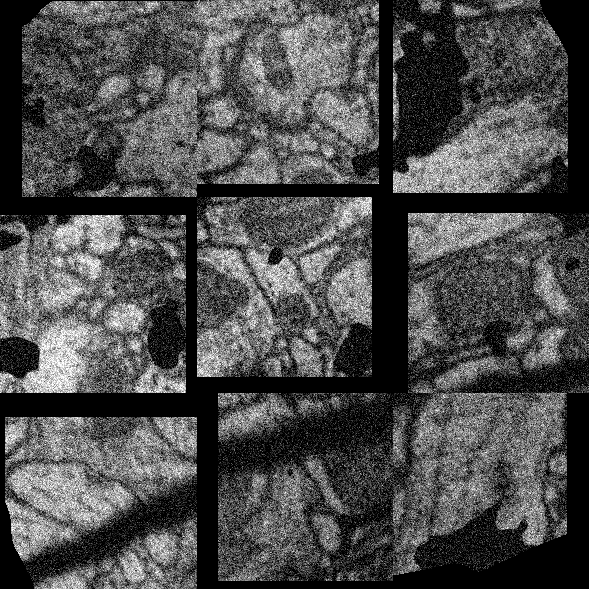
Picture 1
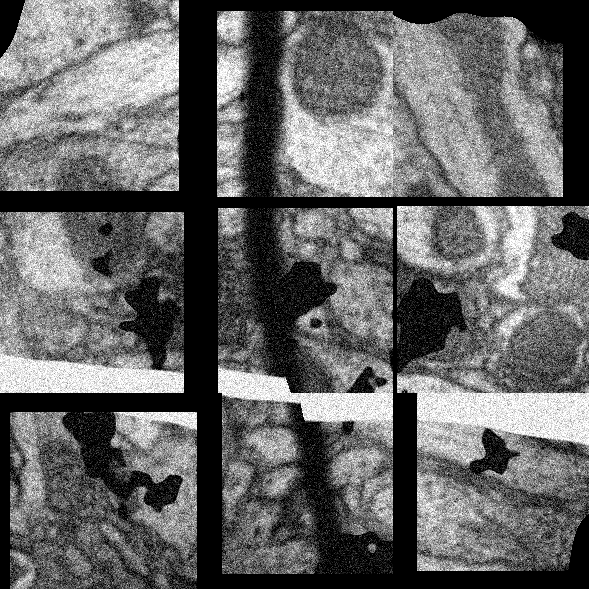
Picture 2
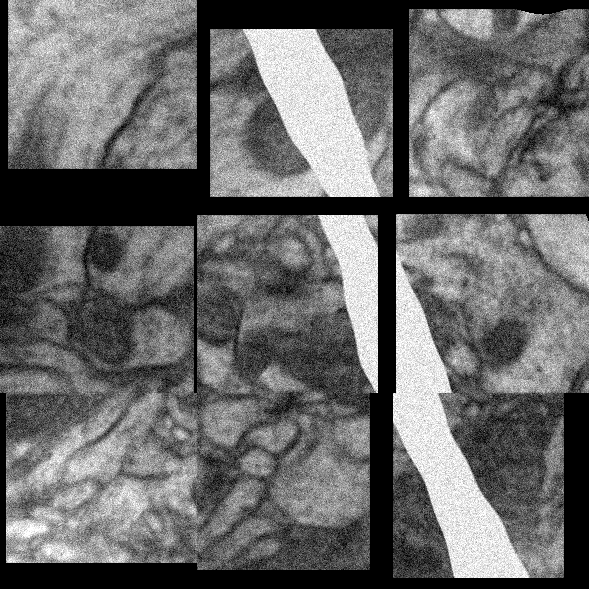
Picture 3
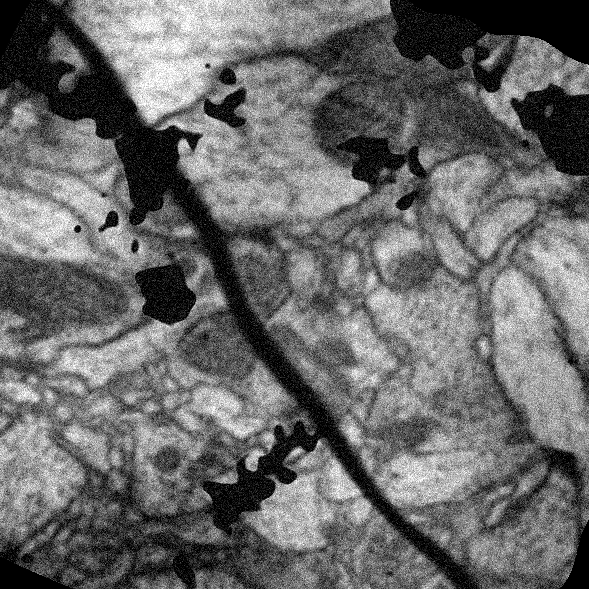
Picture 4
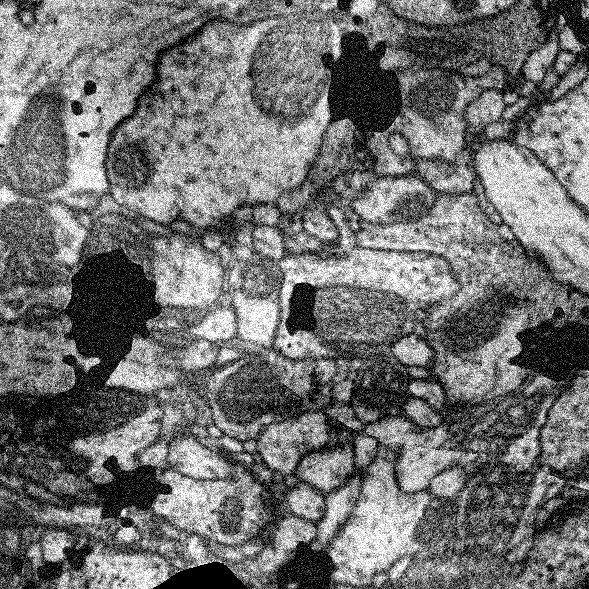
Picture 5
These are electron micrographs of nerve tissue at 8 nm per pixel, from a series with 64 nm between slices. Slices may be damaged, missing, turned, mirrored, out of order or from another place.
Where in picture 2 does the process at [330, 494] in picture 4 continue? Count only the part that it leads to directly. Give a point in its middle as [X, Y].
[141, 424]

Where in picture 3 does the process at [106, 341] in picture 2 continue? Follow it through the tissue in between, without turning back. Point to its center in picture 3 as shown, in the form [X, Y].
[450, 400]

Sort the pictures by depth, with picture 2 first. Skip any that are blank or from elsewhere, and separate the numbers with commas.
2, 1, 5, 3, 4

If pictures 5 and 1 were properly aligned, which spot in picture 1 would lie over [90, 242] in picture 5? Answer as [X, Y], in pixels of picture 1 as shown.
[520, 291]

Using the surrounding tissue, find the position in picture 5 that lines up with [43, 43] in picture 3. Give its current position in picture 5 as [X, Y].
[45, 48]

